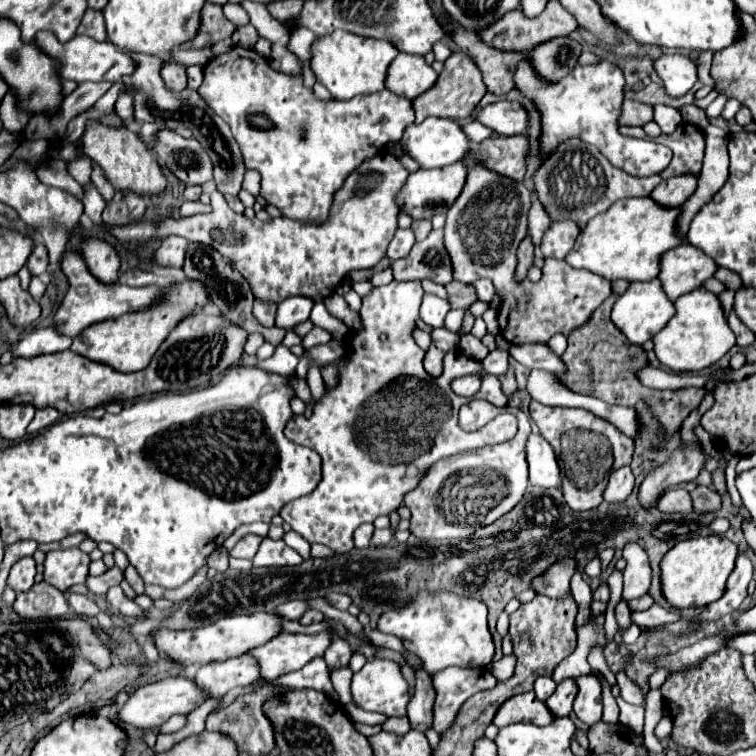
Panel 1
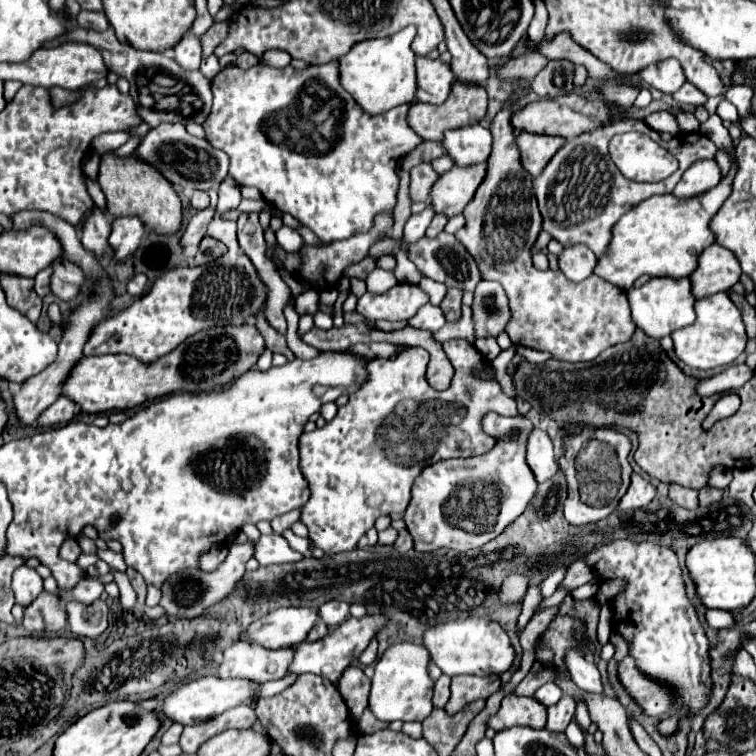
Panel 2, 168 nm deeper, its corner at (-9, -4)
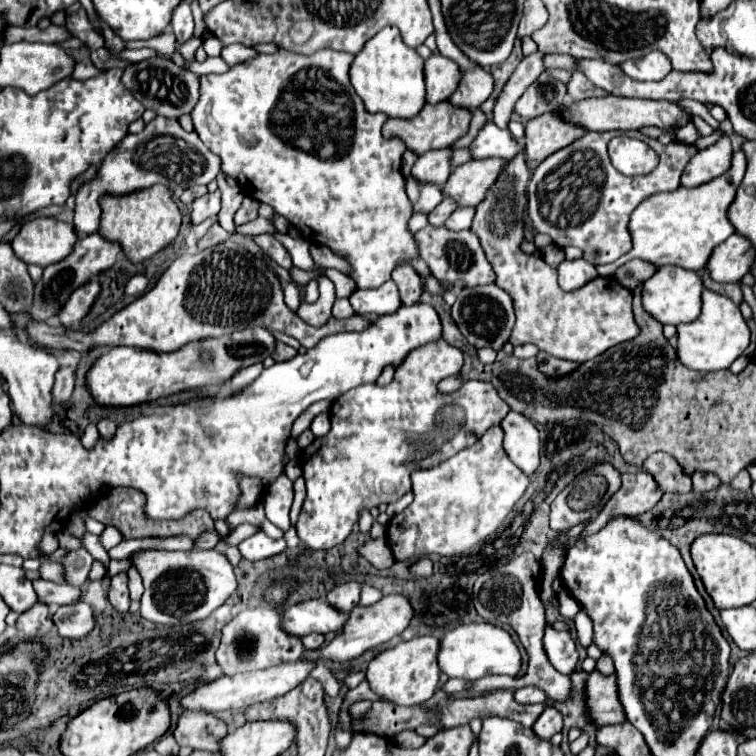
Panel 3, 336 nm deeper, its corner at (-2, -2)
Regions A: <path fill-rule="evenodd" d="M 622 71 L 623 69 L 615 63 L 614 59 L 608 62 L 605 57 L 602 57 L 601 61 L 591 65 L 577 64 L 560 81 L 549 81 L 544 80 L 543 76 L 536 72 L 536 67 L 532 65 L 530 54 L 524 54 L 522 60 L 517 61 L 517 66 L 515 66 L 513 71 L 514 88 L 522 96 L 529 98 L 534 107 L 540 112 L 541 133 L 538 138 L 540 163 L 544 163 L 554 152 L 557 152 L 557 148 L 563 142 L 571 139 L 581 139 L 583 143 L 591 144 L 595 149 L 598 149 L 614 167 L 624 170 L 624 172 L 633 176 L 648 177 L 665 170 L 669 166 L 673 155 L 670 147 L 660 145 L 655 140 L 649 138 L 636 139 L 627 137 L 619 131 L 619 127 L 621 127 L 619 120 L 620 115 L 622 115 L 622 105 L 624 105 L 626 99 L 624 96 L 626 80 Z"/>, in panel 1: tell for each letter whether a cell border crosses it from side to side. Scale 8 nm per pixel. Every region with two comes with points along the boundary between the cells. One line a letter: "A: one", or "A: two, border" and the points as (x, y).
A: one

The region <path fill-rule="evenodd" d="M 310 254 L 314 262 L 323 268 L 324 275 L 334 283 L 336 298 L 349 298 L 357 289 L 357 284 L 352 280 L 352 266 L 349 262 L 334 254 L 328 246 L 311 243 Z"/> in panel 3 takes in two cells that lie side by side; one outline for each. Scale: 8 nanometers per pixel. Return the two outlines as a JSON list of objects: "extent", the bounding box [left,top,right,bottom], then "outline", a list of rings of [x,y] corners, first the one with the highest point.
[{"extent":[310,242,352,277],"outline":[[[316,242],[311,243],[310,246],[310,254],[314,262],[319,267],[325,268],[335,268],[339,270],[342,274],[346,276],[352,277],[352,266],[350,266],[349,262],[342,258],[342,256],[338,256],[338,254],[334,254],[328,246],[324,246],[322,244],[317,244]]]},{"extent":[324,268,357,298],"outline":[[[325,268],[324,275],[334,283],[336,298],[349,298],[349,296],[357,289],[357,284],[352,277],[342,274],[335,268]]]}]

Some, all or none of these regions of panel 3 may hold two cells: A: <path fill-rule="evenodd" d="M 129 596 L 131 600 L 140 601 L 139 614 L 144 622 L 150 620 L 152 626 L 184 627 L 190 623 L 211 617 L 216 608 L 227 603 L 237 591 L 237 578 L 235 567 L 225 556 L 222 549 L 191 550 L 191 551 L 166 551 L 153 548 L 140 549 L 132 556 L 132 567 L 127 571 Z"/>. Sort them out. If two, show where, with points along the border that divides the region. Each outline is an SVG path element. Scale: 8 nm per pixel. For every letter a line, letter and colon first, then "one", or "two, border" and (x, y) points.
A: two, border (132, 567), (137, 570), (142, 580), (143, 591), (140, 601)

